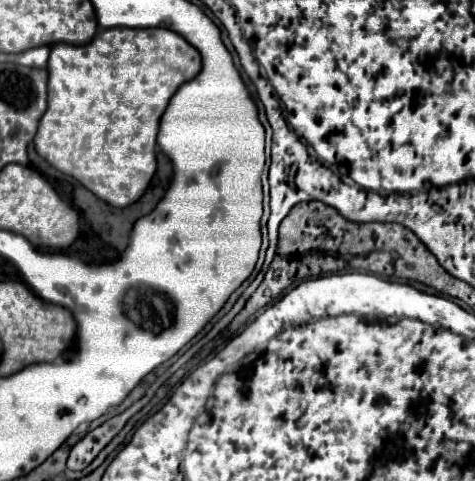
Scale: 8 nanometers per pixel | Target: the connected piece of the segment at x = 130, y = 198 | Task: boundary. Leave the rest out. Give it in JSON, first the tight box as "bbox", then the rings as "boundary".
{"bbox":[35,27,201,207],"boundary":[[[113,27],[97,33],[87,45],[53,45],[47,69],[49,107],[35,135],[37,153],[57,171],[77,179],[85,189],[113,207],[129,207],[139,201],[157,169],[155,139],[159,119],[175,91],[201,71],[199,51],[169,29]]]}

